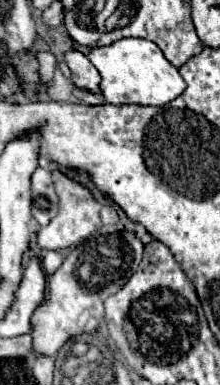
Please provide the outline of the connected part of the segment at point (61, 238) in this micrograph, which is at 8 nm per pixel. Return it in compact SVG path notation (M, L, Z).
M59 171L53 173L53 183L55 183L55 191L59 197L59 213L51 219L51 223L47 227L41 227L37 233L37 245L47 251L75 247L75 245L83 243L83 239L89 239L93 233L97 233L101 227L101 219L99 219L101 205L91 197L91 193L83 185L71 181L69 177L65 177Z

